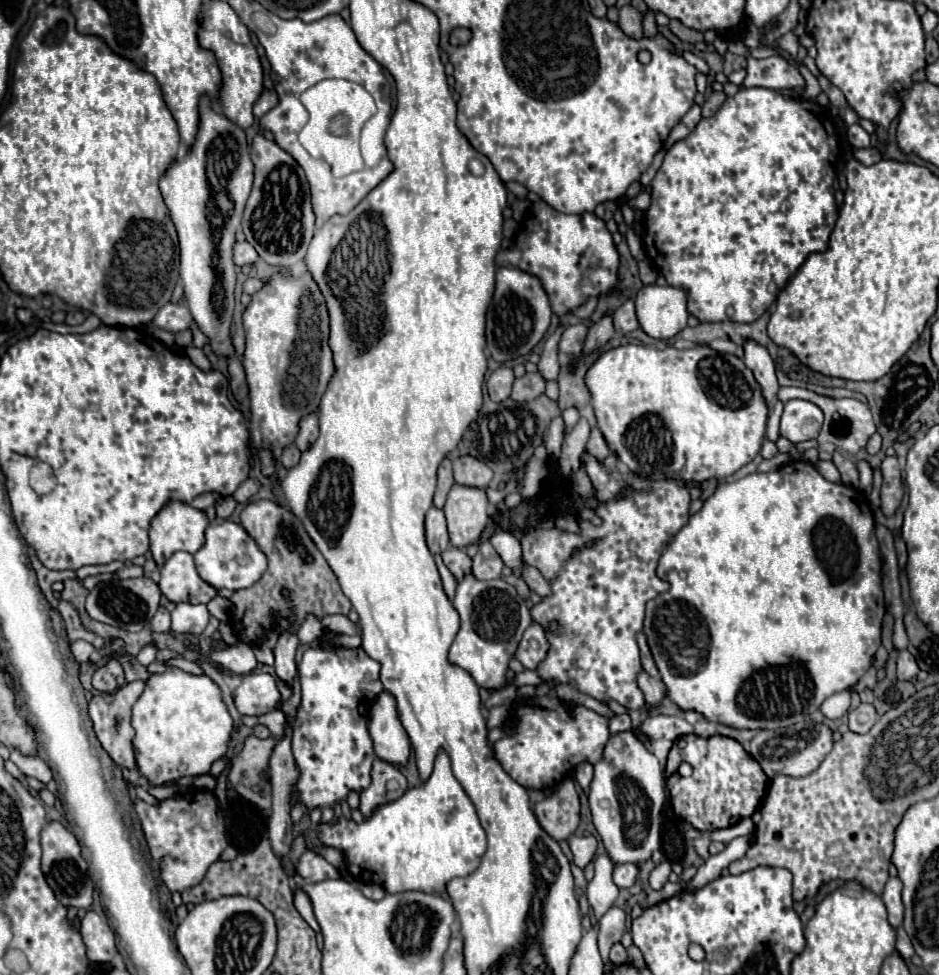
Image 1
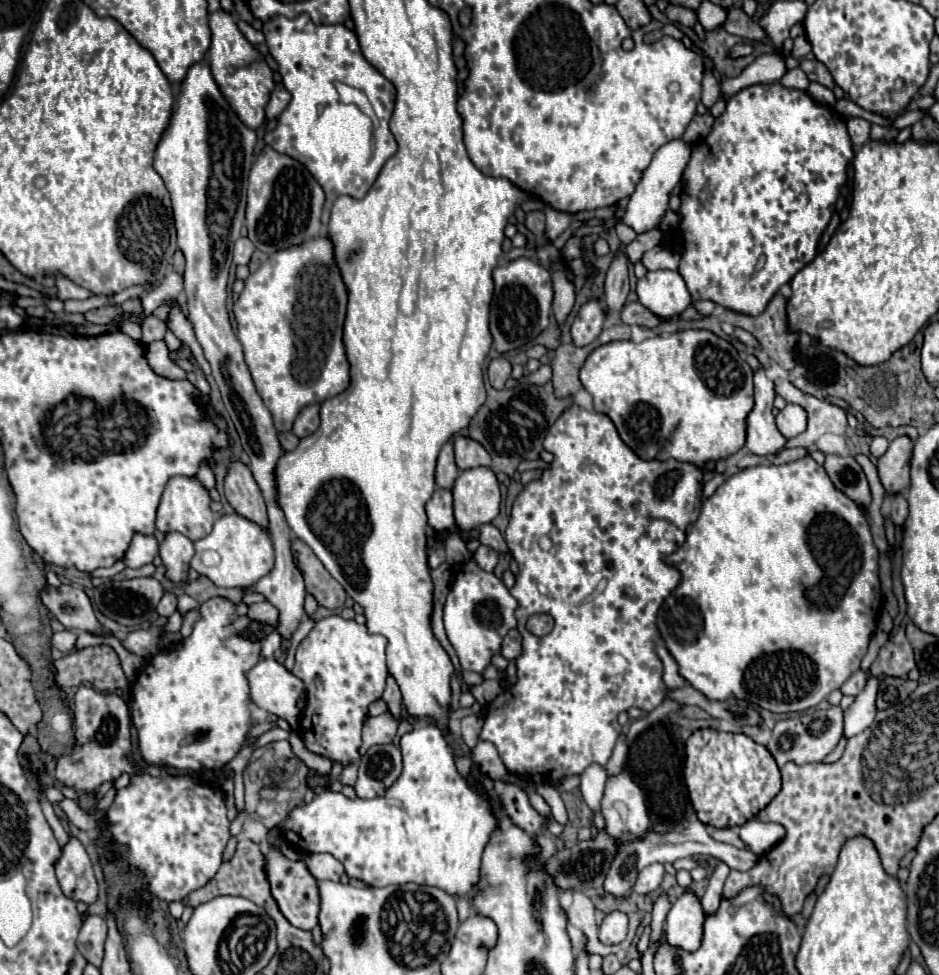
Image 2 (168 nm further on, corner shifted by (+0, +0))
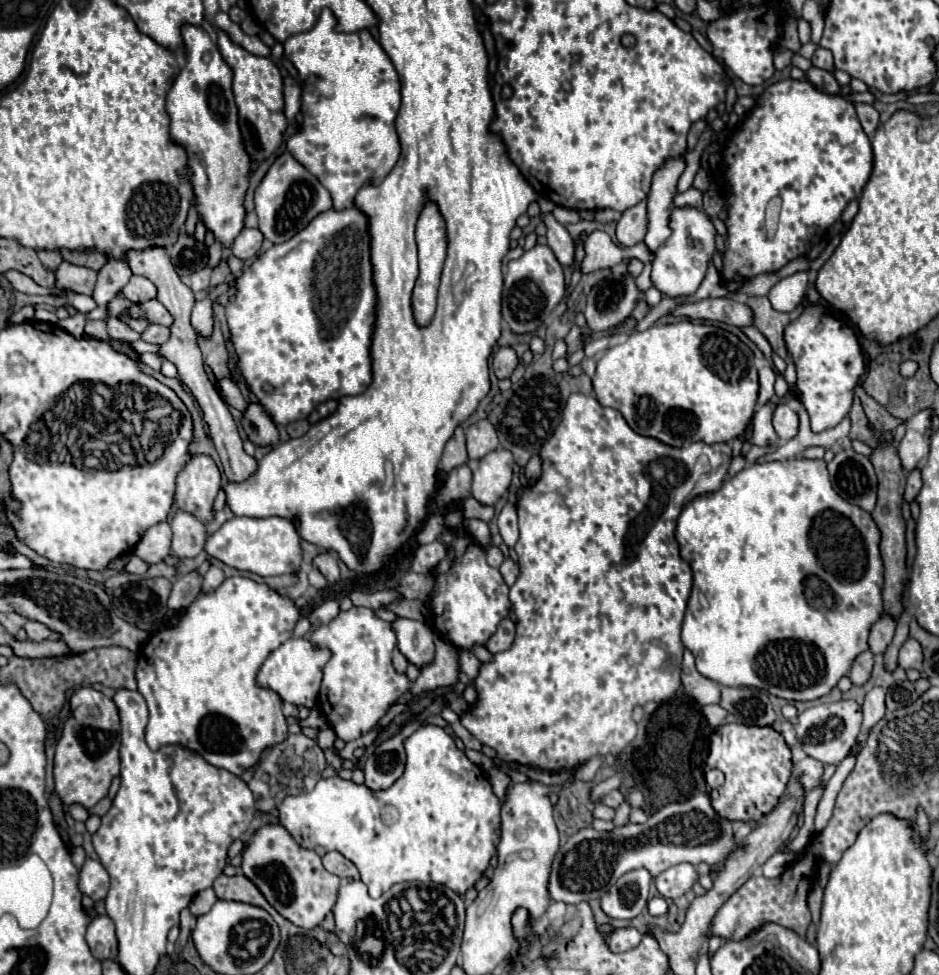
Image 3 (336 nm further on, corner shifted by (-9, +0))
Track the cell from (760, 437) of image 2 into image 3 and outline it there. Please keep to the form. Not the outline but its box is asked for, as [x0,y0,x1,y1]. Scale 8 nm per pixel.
[753,403,779,447]

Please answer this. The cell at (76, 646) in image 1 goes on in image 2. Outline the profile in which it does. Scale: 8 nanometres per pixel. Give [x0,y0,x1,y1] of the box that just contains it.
[50,629,76,653]

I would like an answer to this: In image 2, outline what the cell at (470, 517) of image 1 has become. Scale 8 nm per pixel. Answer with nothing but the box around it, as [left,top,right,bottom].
[452,467,500,531]

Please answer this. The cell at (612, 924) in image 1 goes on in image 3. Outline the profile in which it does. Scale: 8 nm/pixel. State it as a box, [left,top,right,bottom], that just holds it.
[609,927,641,953]

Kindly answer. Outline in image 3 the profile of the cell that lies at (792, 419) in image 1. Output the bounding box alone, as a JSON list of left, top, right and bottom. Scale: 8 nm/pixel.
[773,403,799,441]

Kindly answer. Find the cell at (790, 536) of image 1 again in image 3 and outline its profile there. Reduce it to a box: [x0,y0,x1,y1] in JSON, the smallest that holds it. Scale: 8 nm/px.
[677,457,883,701]

